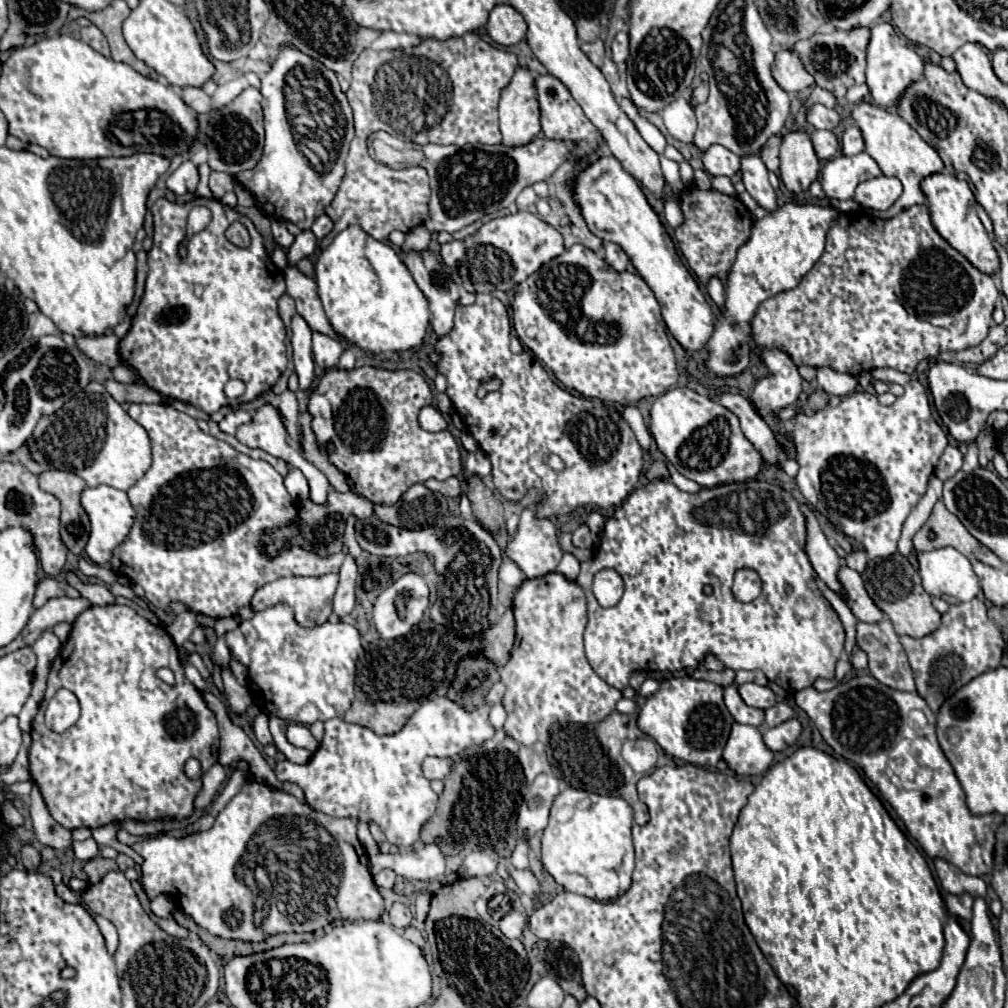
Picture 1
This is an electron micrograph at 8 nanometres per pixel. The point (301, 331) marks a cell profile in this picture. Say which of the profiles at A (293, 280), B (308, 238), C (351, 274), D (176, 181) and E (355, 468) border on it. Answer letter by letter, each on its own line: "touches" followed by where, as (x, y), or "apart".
A: touches (305, 322)
B: apart
C: apart
D: apart
E: touches (315, 383)

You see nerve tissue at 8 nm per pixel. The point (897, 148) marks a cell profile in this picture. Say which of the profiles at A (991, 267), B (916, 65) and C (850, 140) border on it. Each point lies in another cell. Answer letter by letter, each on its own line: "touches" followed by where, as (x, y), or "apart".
A: touches (924, 179)
B: touches (881, 107)
C: touches (861, 133)

